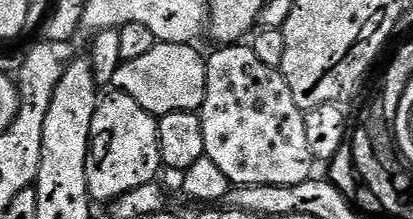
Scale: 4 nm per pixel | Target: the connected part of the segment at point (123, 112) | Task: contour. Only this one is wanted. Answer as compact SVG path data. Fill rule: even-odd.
M109 91L109 96L96 105L94 122L90 126L90 146L86 158L86 182L88 195L93 201L117 200L134 186L146 186L162 172L157 117L151 116L134 98L124 92Z

